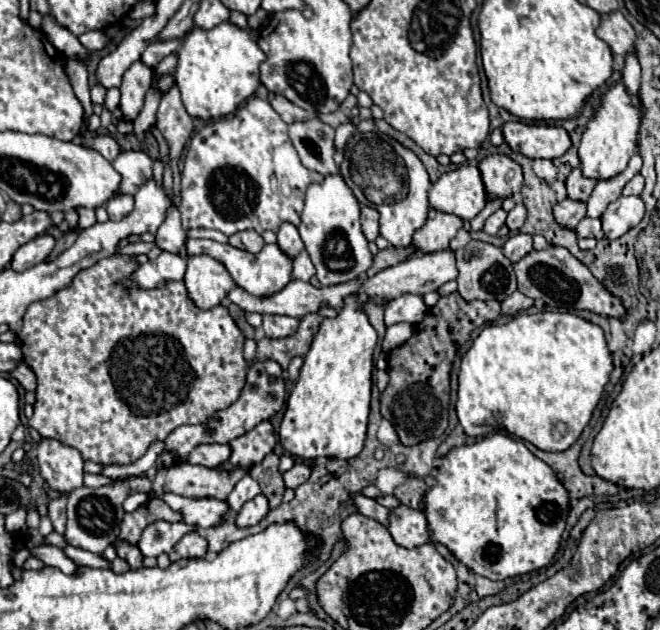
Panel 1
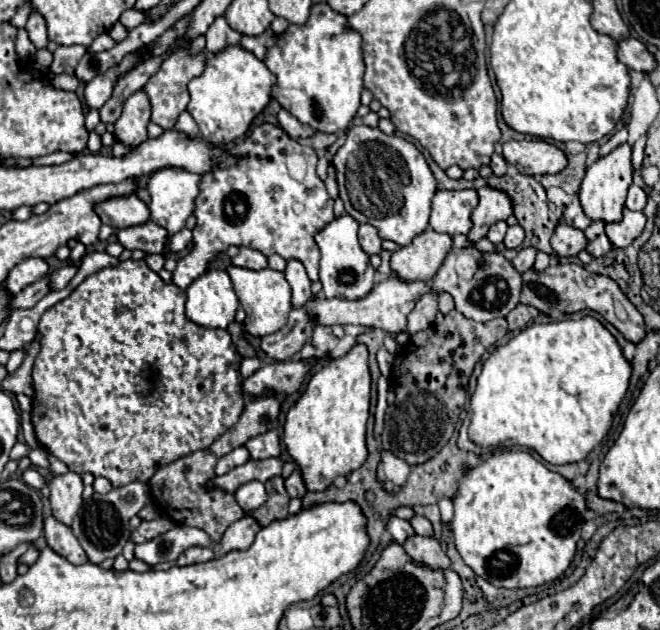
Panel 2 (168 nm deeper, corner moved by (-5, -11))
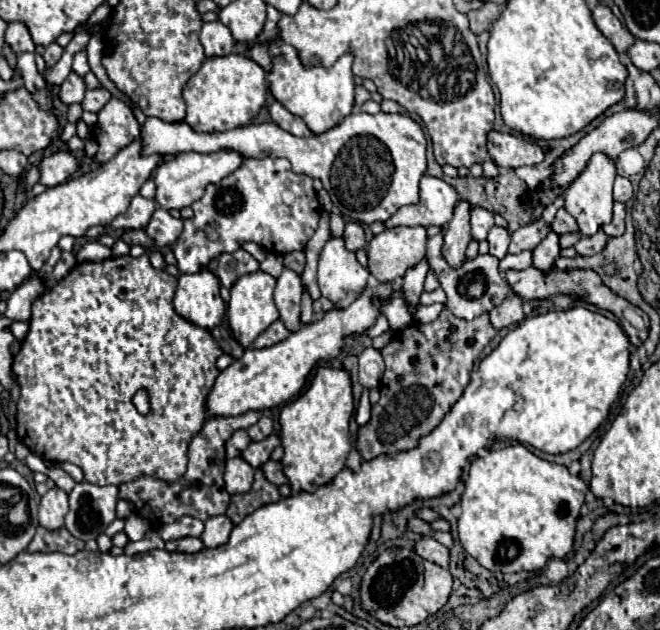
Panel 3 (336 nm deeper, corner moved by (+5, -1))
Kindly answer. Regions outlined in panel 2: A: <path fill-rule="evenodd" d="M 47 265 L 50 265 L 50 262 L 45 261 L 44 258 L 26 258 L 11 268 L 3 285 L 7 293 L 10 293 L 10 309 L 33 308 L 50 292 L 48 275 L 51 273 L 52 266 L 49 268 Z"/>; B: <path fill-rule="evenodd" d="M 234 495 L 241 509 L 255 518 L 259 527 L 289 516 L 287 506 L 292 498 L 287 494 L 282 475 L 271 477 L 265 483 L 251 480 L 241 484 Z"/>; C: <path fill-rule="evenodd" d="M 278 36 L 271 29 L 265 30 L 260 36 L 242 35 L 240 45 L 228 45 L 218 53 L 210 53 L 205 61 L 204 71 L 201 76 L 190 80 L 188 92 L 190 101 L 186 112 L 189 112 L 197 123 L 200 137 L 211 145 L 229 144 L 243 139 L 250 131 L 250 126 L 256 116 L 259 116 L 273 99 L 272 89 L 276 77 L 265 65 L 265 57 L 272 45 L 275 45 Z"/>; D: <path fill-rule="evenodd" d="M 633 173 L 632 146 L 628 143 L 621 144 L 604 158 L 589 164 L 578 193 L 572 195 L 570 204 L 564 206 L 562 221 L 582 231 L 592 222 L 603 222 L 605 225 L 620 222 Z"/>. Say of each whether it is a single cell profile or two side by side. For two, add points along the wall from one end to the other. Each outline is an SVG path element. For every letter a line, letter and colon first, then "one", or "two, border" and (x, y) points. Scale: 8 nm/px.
A: two, border (47, 276), (45, 275), (10, 295)
B: two, border (264, 483), (266, 499), (249, 513)
C: two, border (239, 45), (251, 51), (263, 61)
D: two, border (578, 193), (580, 206), (592, 221)

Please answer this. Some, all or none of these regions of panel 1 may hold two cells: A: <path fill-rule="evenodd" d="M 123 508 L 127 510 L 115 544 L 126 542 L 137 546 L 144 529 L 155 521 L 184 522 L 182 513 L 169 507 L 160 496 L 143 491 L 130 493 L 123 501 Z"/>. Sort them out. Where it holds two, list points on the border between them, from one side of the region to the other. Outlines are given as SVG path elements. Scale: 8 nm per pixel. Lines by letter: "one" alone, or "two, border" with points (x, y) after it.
A: two, border (151, 495), (142, 504), (127, 510)

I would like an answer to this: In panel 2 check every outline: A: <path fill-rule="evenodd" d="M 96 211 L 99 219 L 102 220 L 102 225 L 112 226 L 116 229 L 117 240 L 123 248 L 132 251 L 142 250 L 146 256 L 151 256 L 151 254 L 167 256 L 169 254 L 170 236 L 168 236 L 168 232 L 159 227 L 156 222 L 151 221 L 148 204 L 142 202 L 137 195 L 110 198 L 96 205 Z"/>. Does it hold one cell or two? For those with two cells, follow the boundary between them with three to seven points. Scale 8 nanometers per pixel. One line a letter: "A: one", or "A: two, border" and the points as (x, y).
A: two, border (149, 219), (143, 223), (116, 230)

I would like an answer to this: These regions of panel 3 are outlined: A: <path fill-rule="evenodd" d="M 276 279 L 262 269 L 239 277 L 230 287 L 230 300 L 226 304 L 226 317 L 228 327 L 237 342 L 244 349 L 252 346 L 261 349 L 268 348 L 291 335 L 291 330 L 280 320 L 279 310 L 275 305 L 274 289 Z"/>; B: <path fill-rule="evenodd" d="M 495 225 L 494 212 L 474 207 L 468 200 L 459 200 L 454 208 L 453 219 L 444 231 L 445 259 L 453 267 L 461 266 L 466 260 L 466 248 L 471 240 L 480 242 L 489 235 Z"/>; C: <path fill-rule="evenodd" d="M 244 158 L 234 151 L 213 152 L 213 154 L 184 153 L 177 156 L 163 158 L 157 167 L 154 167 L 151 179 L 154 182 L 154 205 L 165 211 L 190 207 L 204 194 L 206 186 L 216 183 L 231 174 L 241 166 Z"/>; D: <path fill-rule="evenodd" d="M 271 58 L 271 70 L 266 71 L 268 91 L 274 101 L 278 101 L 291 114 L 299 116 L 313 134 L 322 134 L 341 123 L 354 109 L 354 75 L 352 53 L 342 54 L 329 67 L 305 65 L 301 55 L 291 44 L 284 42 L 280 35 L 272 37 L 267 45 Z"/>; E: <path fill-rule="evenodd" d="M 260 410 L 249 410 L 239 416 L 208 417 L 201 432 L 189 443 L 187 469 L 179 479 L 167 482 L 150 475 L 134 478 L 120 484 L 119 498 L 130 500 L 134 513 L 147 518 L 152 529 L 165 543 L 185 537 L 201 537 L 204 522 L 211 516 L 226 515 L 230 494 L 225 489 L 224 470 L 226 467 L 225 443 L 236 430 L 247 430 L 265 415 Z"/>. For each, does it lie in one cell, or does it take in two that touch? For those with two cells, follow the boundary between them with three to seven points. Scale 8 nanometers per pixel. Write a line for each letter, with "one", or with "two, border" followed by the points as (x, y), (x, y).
A: two, border (279, 319), (273, 321), (251, 345)
B: two, border (474, 207), (470, 210), (469, 214), (472, 238)
C: one
D: one
E: two, border (203, 522), (192, 515), (183, 515), (173, 521), (161, 524), (156, 529)

